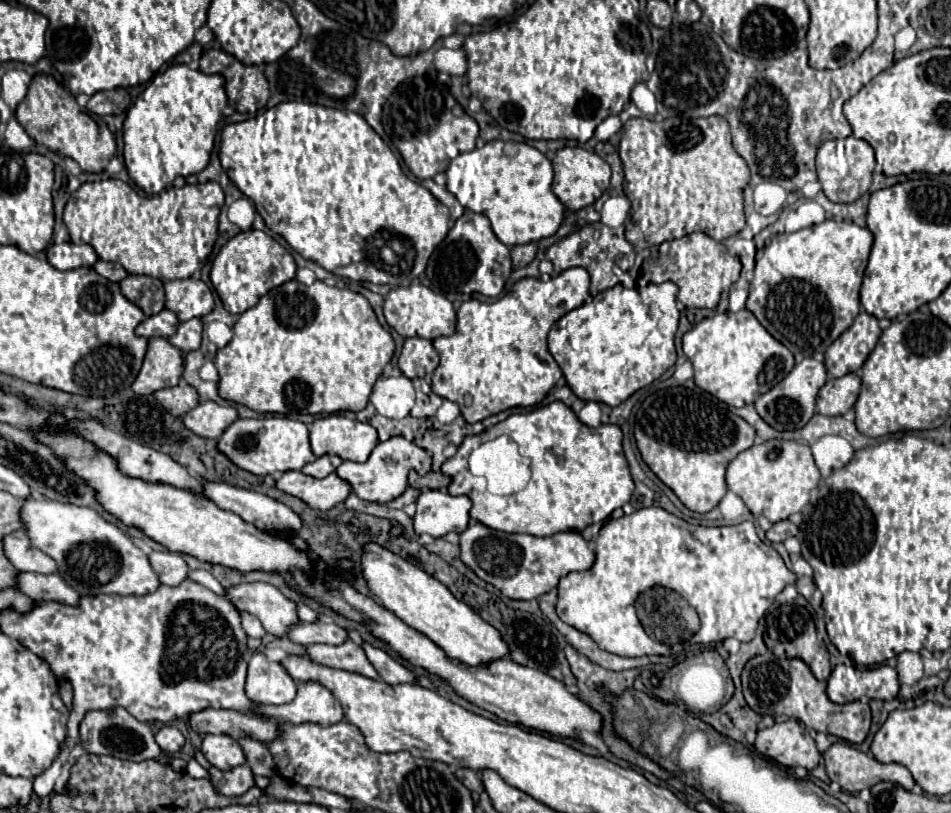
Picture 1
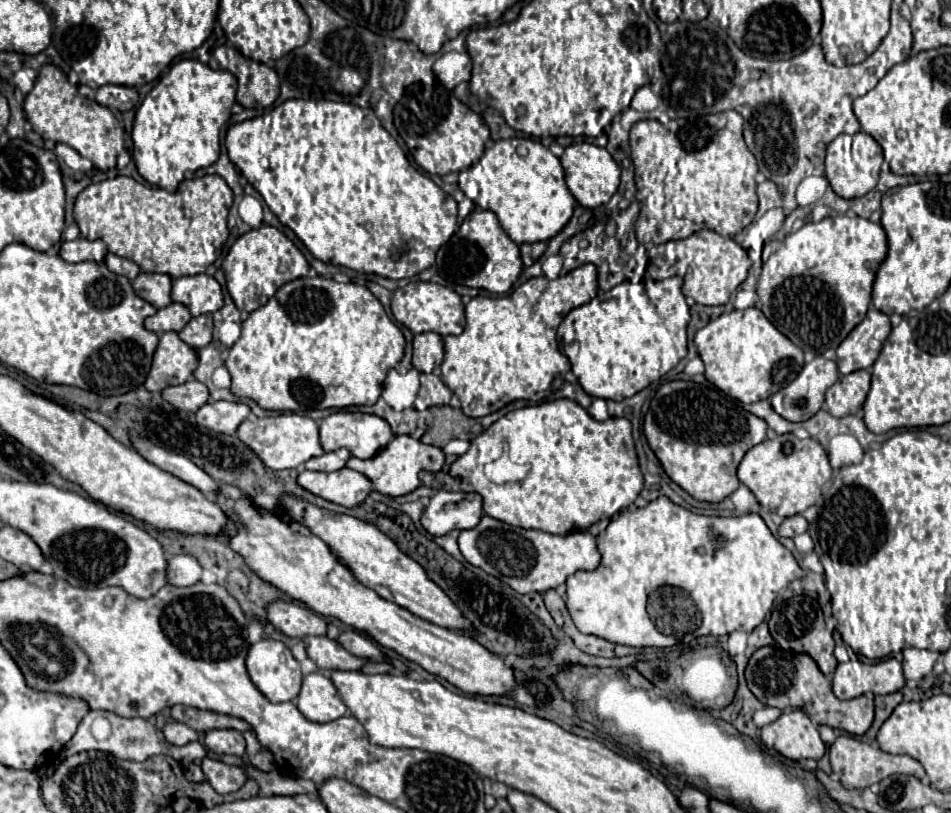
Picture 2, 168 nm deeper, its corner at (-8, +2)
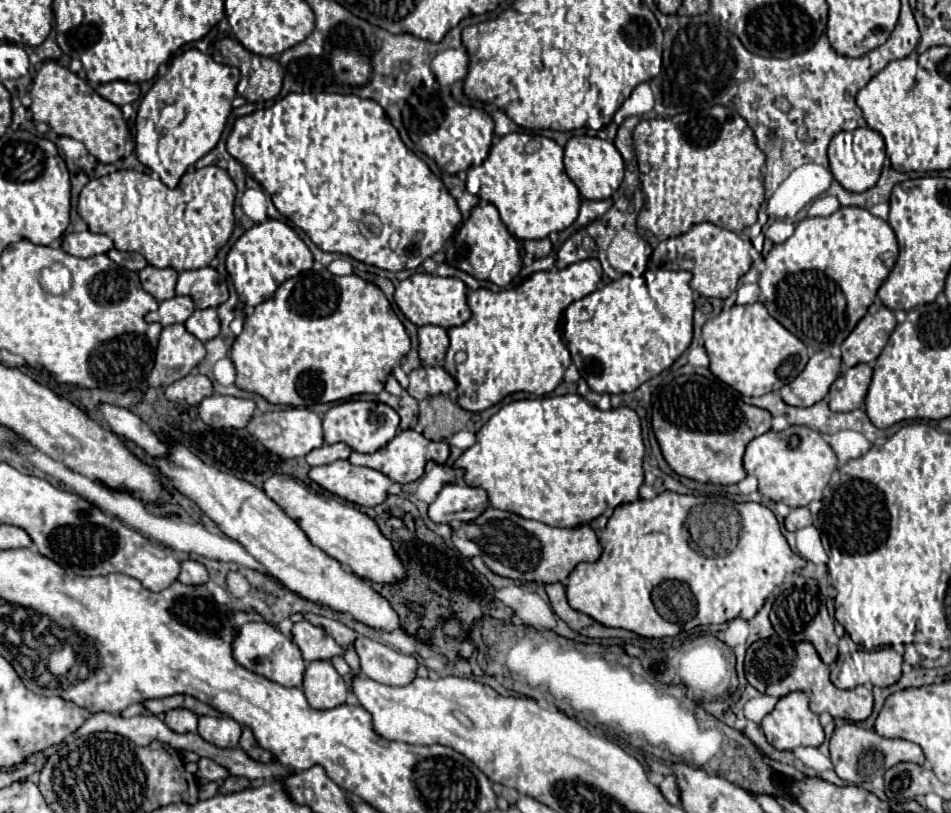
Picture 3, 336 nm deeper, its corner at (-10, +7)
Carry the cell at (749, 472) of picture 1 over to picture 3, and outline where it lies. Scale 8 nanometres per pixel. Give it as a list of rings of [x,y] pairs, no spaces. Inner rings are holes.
[[[792,425],[780,433],[768,431],[752,439],[744,455],[744,469],[748,475],[758,479],[760,493],[766,499],[776,503],[782,501],[790,507],[802,507],[814,499],[822,499],[822,491],[828,485],[836,465],[838,459],[824,437],[818,431],[802,425]]]

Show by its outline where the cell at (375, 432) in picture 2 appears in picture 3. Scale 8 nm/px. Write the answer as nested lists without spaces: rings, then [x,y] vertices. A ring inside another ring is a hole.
[[[344,401],[334,407],[324,415],[324,443],[334,445],[334,443],[346,443],[358,453],[374,453],[380,447],[384,447],[398,431],[400,417],[398,413],[388,407],[386,403],[380,401]]]

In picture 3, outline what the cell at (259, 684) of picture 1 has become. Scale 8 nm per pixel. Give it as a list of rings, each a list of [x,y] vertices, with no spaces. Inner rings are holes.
[[[252,621],[252,623],[240,625],[236,629],[232,655],[238,665],[242,665],[248,671],[254,671],[270,681],[276,681],[284,687],[298,687],[302,683],[306,667],[304,667],[304,659],[300,655],[300,649],[294,645],[294,641],[290,637],[282,635],[266,621]]]

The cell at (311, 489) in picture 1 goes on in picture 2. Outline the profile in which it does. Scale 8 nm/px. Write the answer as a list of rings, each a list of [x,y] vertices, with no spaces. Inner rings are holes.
[[[342,468],[336,472],[302,470],[296,482],[308,492],[328,502],[348,506],[348,508],[360,504],[372,490],[372,482],[364,474],[354,472],[350,468]]]

